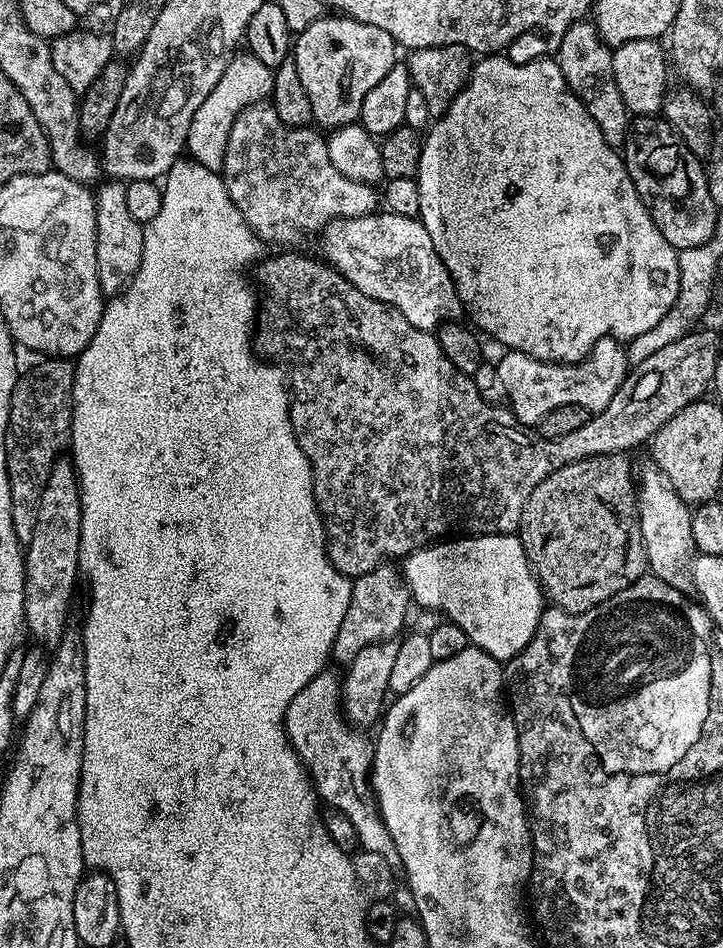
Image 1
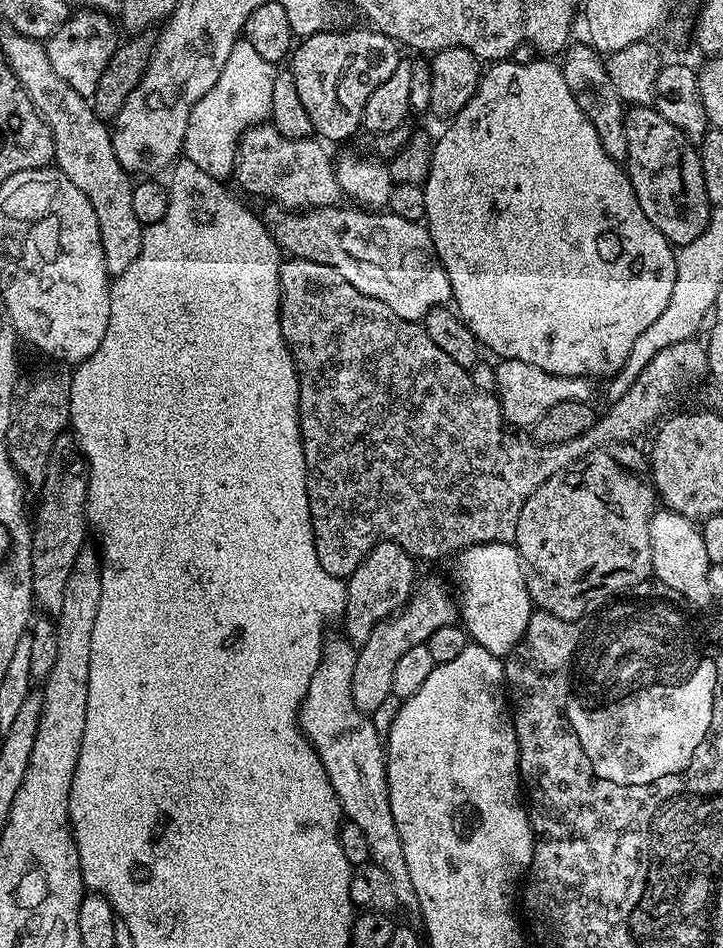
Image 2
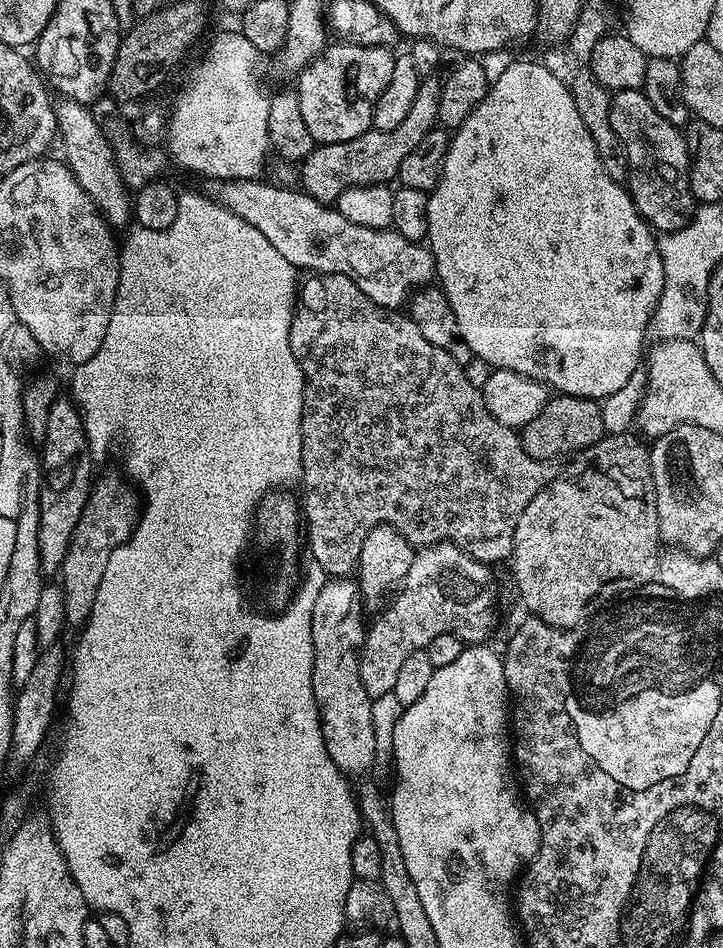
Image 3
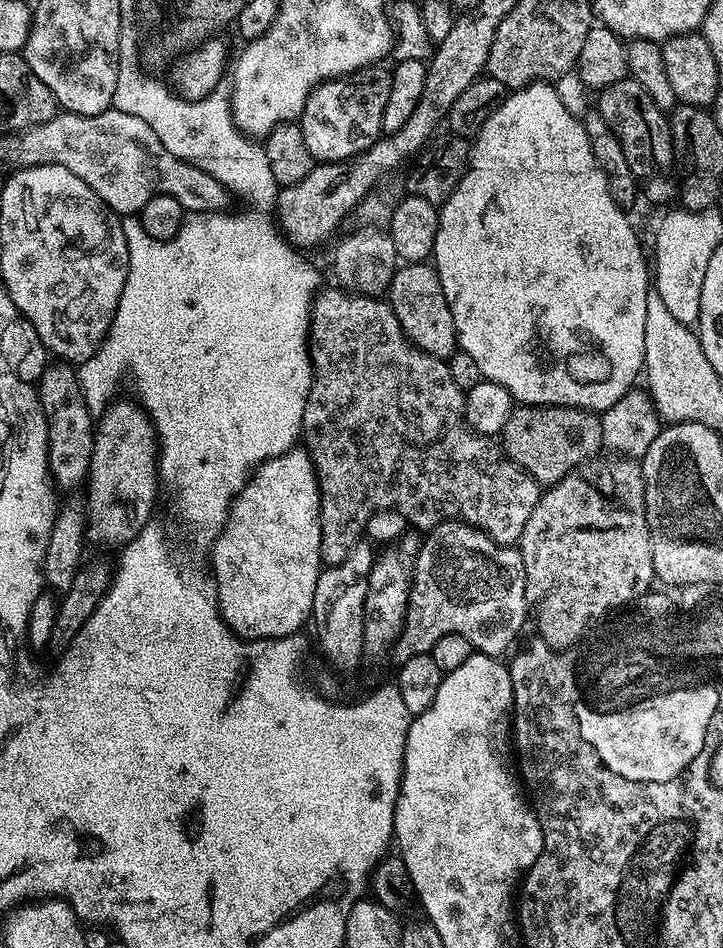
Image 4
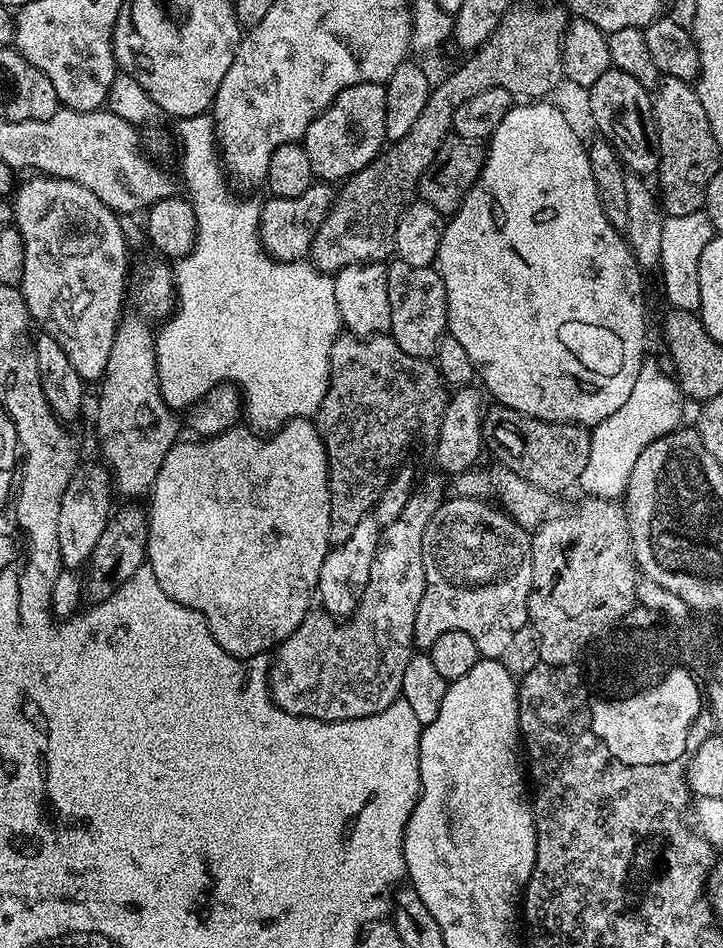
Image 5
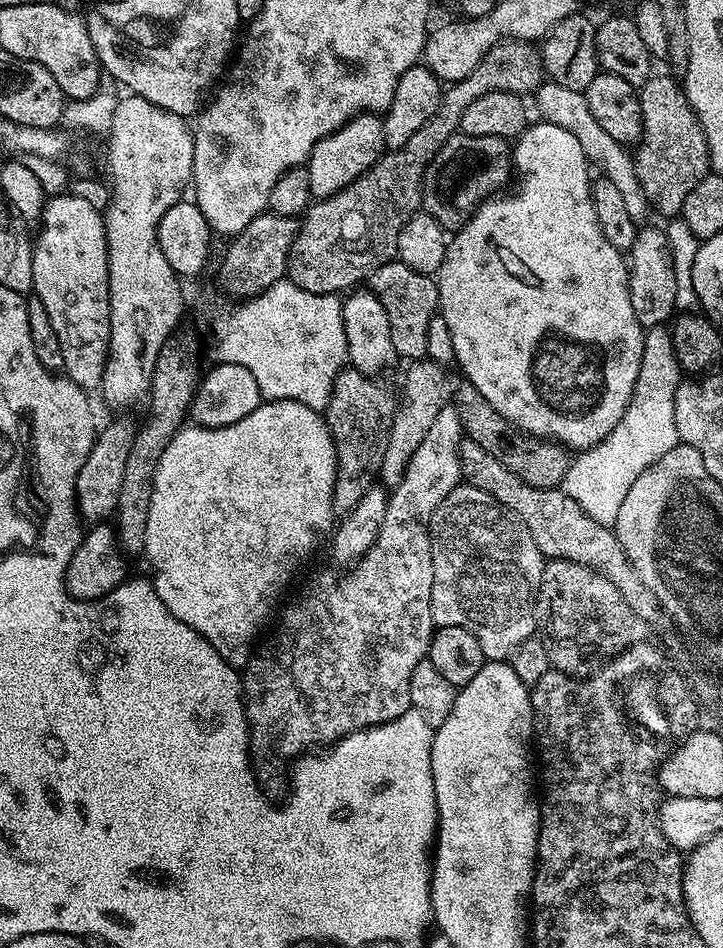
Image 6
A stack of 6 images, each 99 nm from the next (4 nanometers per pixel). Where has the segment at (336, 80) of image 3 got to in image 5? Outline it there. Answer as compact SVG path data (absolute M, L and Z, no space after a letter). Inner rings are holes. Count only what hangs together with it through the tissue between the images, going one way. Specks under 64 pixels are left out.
M355 84L342 90L306 130L303 141L310 170L320 182L343 182L358 174L386 144L386 90L384 84Z

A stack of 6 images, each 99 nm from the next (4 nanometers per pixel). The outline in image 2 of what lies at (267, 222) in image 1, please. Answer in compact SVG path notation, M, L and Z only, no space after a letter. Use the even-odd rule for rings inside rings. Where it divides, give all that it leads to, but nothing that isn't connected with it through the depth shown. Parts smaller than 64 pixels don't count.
M259 123L249 128L240 140L234 180L246 191L281 200L284 206L335 205L342 193L333 161L328 161L328 152L323 146L319 139L291 140L278 134L271 123Z

